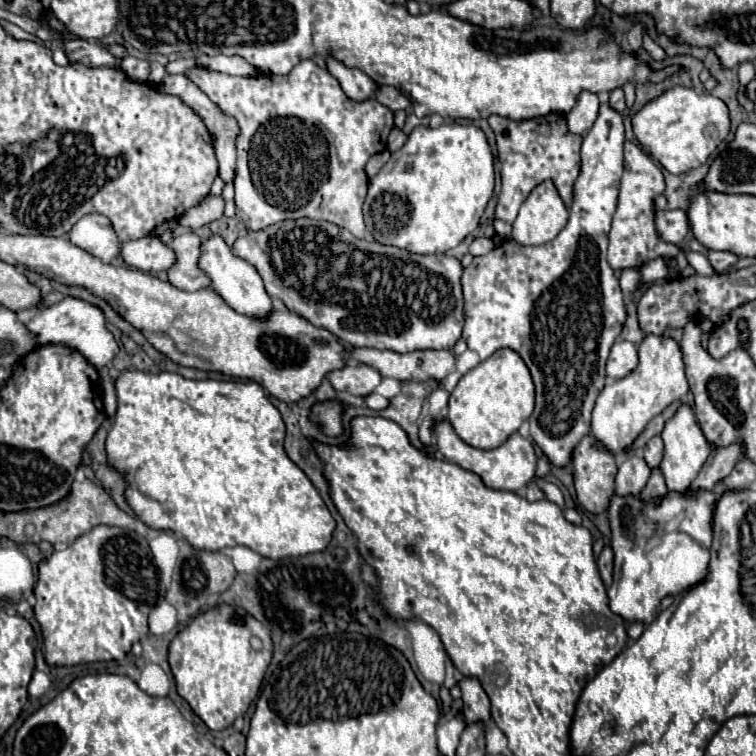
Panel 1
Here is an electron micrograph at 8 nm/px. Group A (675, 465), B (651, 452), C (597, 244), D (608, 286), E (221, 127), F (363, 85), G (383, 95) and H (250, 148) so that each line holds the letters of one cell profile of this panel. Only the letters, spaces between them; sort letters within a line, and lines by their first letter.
A
B
C D
E
F
G
H

